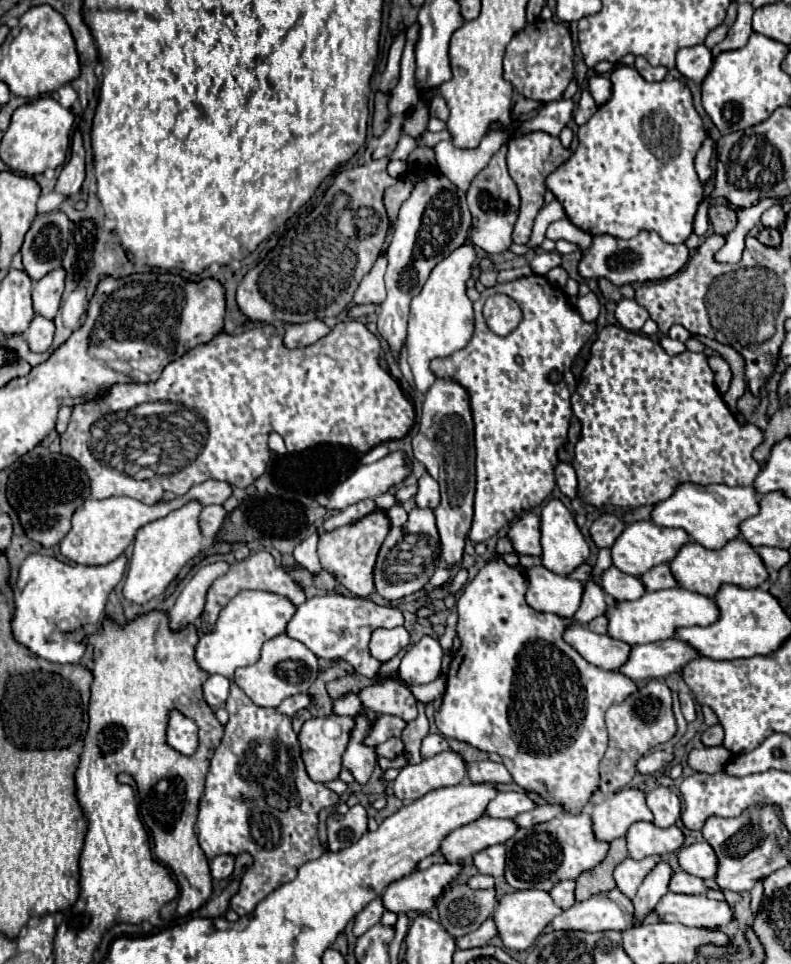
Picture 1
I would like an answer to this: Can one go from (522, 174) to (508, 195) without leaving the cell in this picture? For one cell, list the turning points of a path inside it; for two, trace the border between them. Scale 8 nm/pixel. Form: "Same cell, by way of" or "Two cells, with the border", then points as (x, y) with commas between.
Two cells, with the border (506, 145), (508, 172), (517, 184), (520, 193), (520, 211), (512, 234), (513, 243)

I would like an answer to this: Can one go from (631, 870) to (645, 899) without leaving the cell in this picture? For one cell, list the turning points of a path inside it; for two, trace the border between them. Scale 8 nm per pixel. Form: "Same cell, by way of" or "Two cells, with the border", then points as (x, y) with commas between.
Two cells, with the border (632, 900), (637, 894), (643, 879), (659, 863), (660, 858)

